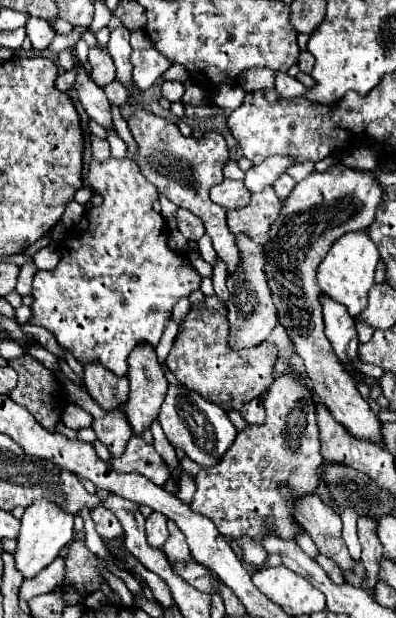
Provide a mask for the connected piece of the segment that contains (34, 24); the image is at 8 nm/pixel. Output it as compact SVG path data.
M29 18L25 22L25 32L33 44L33 50L45 50L55 38L55 30L47 24L47 20L41 18Z

